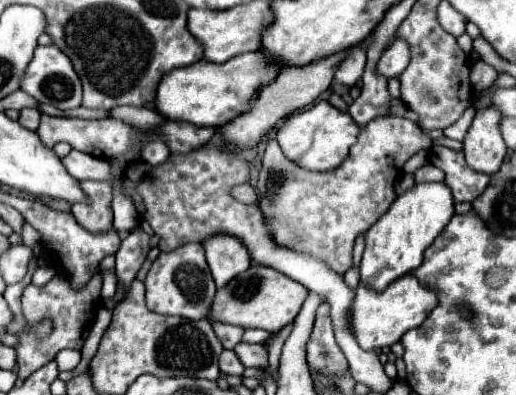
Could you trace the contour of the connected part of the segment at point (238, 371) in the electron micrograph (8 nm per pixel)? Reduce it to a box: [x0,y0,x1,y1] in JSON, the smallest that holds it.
[220,350,244,376]

